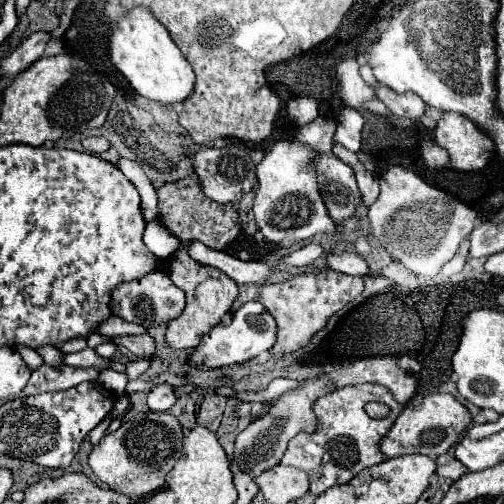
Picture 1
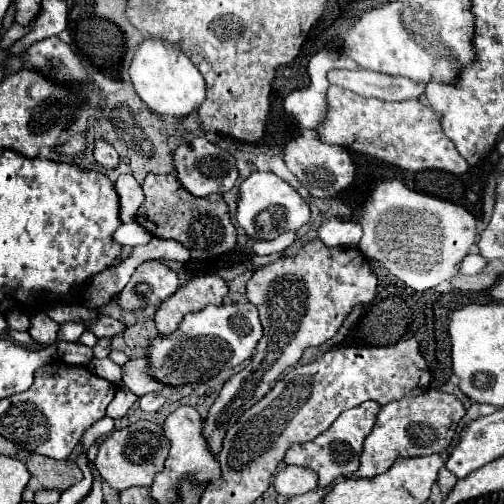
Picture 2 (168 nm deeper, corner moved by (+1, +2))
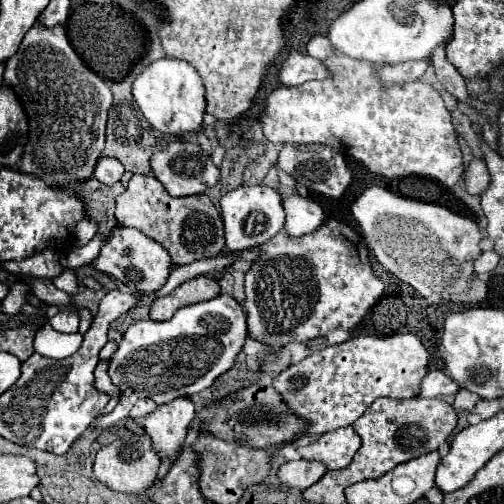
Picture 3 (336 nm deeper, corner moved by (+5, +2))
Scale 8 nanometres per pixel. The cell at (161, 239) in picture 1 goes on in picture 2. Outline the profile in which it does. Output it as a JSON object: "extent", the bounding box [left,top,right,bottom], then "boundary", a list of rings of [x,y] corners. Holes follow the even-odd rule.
{"extent":[114,223,152,247],"boundary":[[[124,223],[118,227],[118,231],[114,233],[114,239],[122,245],[128,245],[128,247],[138,247],[138,245],[144,245],[152,239],[152,233],[148,233],[142,225],[136,225],[136,223]]]}

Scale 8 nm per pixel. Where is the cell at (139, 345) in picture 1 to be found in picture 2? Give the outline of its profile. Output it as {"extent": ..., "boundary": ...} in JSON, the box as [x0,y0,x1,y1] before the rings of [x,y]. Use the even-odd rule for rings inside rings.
{"extent":[90,315,126,339],"boundary":[[[102,315],[102,317],[90,327],[90,331],[92,331],[96,337],[108,337],[108,339],[112,339],[112,337],[124,333],[124,331],[126,331],[126,325],[124,325],[122,321],[116,321],[116,319],[108,317],[108,315]]]}

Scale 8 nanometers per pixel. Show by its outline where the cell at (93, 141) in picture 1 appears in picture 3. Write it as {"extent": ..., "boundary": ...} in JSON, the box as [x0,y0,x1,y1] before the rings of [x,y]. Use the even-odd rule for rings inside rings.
{"extent":[94,157,124,187],"boundary":[[[102,157],[102,159],[98,161],[98,165],[96,165],[94,177],[96,177],[100,183],[104,183],[104,185],[110,187],[110,185],[114,185],[114,183],[120,181],[122,173],[124,173],[124,167],[122,167],[122,163],[120,163],[118,159]]]}

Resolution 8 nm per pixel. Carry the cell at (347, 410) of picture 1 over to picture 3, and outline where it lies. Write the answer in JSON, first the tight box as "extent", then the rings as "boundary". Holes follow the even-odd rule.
{"extent":[298,427,362,469],"boundary":[[[342,427],[320,435],[312,443],[298,449],[302,459],[320,461],[328,469],[344,469],[350,465],[354,453],[360,449],[362,441],[352,427]]]}

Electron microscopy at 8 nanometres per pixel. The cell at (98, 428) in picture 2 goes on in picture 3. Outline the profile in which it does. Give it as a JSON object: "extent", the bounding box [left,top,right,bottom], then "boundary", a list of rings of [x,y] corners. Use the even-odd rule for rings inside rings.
{"extent":[96,295,246,431],"boundary":[[[218,295],[210,301],[180,307],[168,321],[132,321],[108,361],[108,375],[120,389],[120,401],[114,413],[98,417],[96,431],[118,425],[142,397],[150,397],[162,405],[170,403],[174,397],[188,397],[210,387],[216,377],[234,367],[246,333],[246,315],[230,295]]]}

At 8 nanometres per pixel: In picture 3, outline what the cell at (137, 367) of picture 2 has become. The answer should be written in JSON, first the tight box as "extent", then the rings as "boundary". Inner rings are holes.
{"extent":[94,361,116,395],"boundary":[[[100,361],[98,367],[94,369],[94,385],[98,391],[108,393],[108,395],[116,395],[116,387],[112,385],[110,377],[108,377],[108,361]]]}

